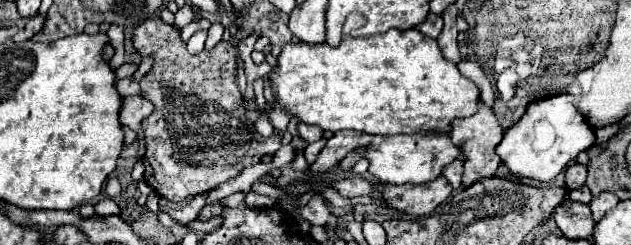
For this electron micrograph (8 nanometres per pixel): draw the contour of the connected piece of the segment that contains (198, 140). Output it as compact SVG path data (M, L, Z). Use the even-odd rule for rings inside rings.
M151 17L137 25L133 33L133 45L137 53L155 57L153 69L141 79L143 97L155 103L155 111L143 121L147 143L147 153L143 157L145 181L155 189L155 193L167 201L181 203L187 197L211 191L219 183L237 177L245 167L259 163L261 157L273 155L281 147L279 131L275 131L269 139L261 137L245 113L245 99L237 85L237 49L231 43L219 41L213 51L191 55L179 37L179 29L163 23L159 17Z

